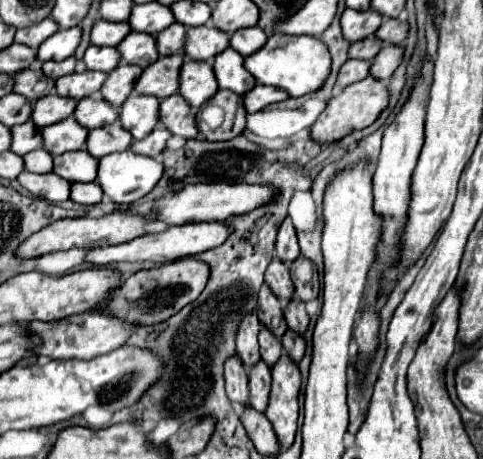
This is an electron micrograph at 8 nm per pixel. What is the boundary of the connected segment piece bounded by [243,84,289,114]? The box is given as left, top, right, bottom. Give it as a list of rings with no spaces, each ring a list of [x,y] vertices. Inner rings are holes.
[[[253,86],[249,92],[243,94],[243,106],[247,110],[247,114],[253,114],[269,104],[275,104],[275,102],[281,102],[281,100],[287,100],[289,94],[285,94],[285,90],[277,90],[273,86]]]

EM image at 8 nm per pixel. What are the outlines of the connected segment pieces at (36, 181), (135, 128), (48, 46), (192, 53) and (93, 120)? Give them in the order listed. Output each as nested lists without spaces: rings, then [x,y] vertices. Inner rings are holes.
[[[21,172],[17,176],[19,184],[29,190],[33,196],[45,198],[49,202],[61,202],[69,198],[69,182],[65,178],[57,178],[57,174],[33,174],[33,172]]]
[[[131,94],[119,108],[119,122],[135,140],[145,138],[157,126],[159,100],[153,96]]]
[[[69,28],[69,30],[57,30],[49,40],[45,40],[37,48],[37,62],[45,60],[65,60],[69,58],[81,40],[81,28]]]
[[[197,26],[187,30],[185,48],[183,54],[189,60],[207,62],[213,58],[213,54],[219,54],[219,50],[225,50],[229,46],[229,34],[223,30],[217,30],[215,26]]]
[[[81,98],[77,102],[77,108],[73,112],[73,118],[87,130],[91,128],[99,128],[99,126],[107,126],[111,122],[117,120],[117,108],[109,106],[109,102],[101,100],[101,98]]]

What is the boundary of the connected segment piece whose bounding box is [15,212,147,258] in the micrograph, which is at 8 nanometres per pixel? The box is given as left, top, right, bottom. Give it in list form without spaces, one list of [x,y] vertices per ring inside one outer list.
[[[113,212],[101,218],[73,218],[73,220],[57,220],[49,226],[45,226],[43,230],[35,232],[33,236],[29,236],[27,240],[23,240],[19,244],[19,248],[15,250],[17,258],[37,258],[49,252],[57,252],[57,250],[71,250],[71,248],[95,248],[95,246],[109,246],[109,244],[121,244],[121,242],[129,242],[141,234],[145,234],[143,226],[147,222],[147,216],[131,216],[131,214],[121,214],[121,212]]]

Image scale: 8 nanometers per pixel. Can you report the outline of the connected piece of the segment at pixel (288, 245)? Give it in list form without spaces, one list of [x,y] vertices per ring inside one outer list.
[[[289,216],[283,220],[283,224],[279,228],[275,250],[277,250],[277,258],[283,260],[283,262],[293,262],[299,256],[297,232],[295,232],[295,226],[293,226],[293,222],[291,222]]]

